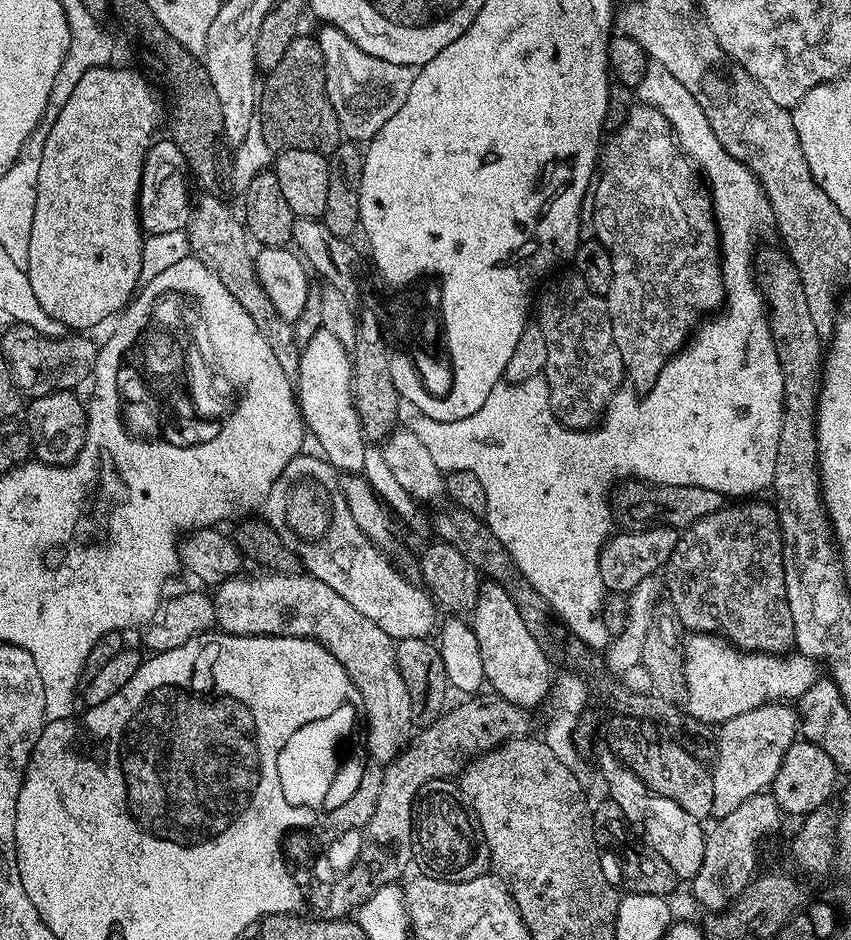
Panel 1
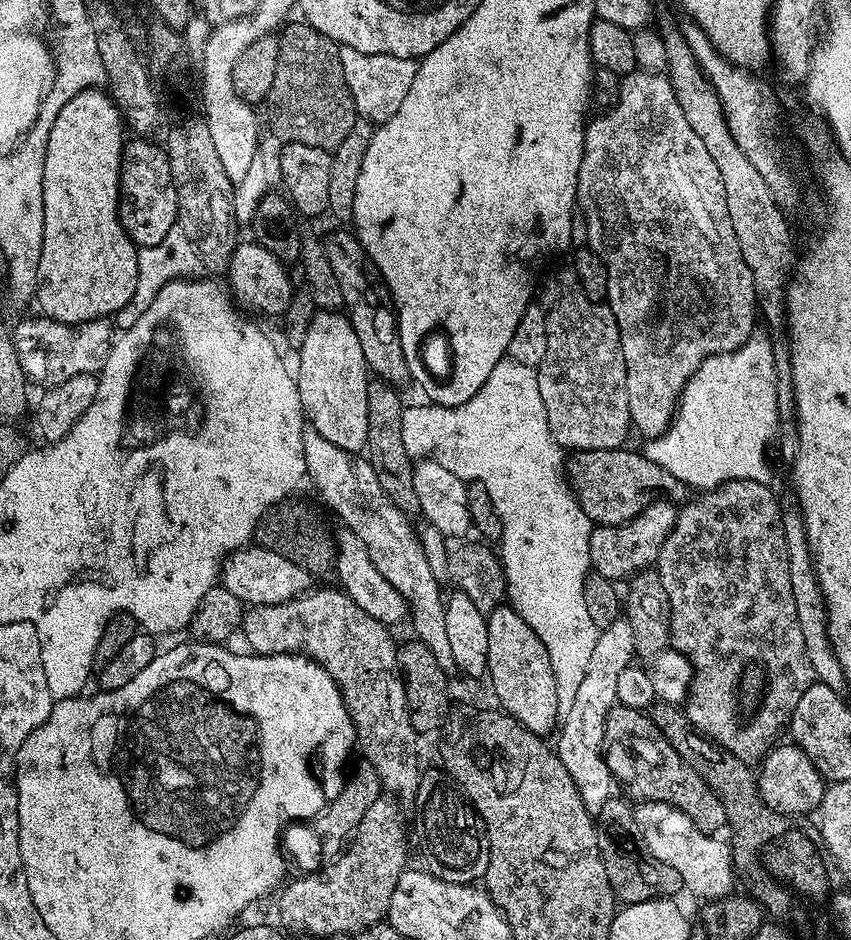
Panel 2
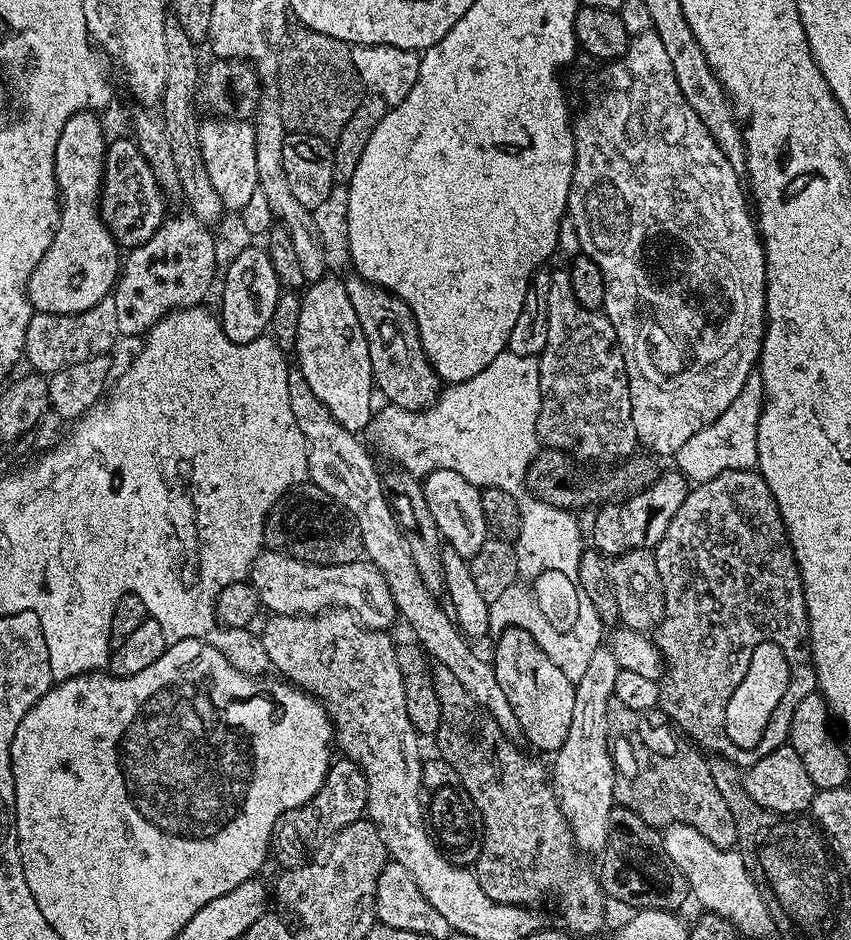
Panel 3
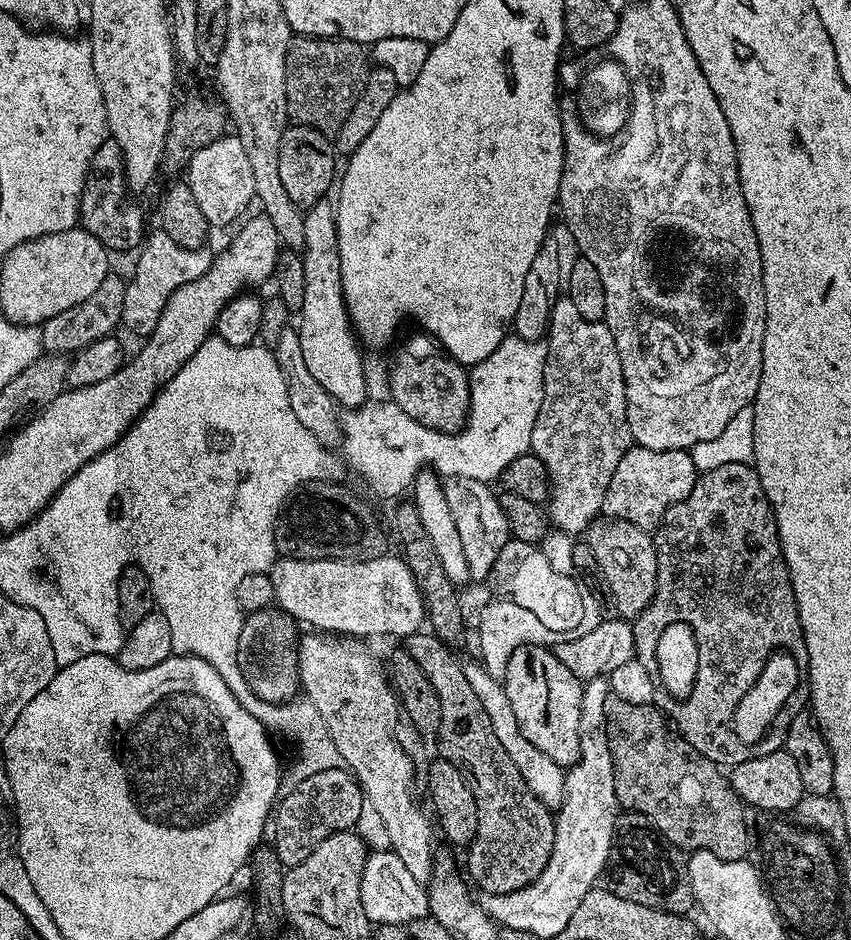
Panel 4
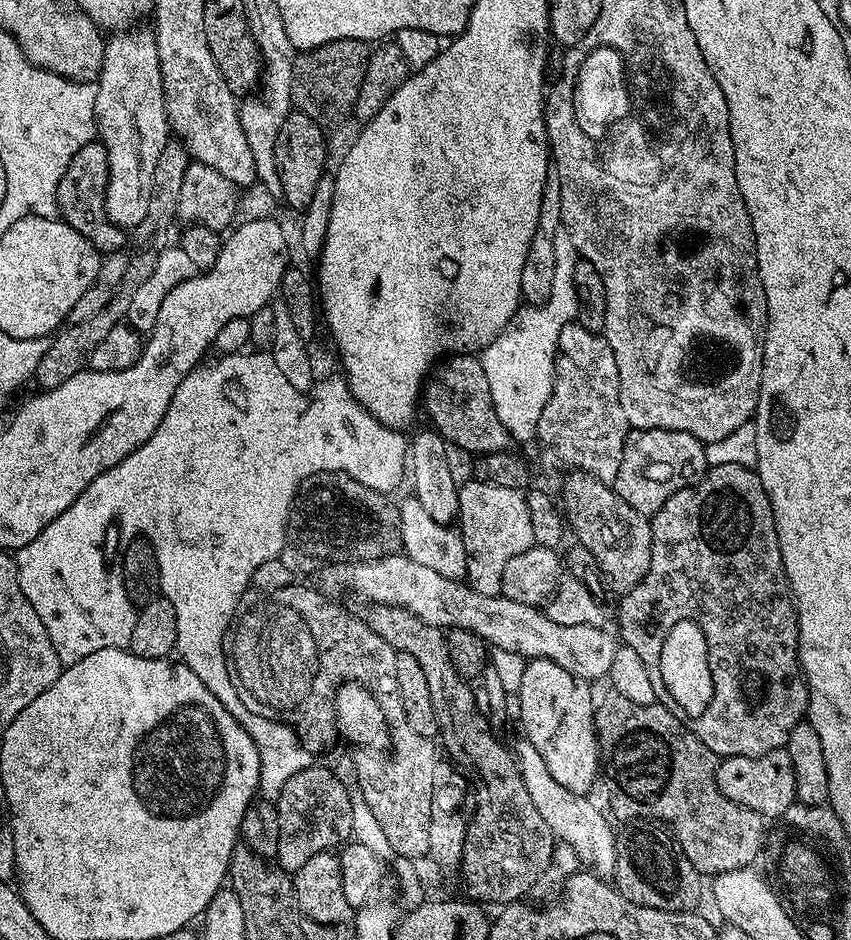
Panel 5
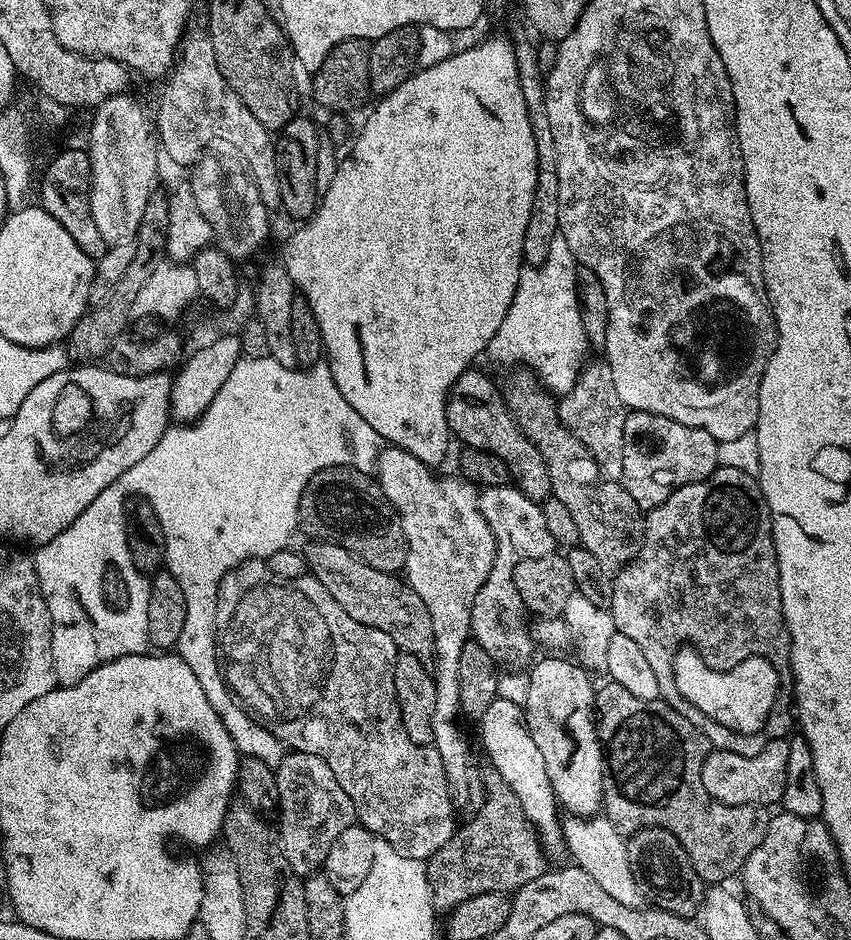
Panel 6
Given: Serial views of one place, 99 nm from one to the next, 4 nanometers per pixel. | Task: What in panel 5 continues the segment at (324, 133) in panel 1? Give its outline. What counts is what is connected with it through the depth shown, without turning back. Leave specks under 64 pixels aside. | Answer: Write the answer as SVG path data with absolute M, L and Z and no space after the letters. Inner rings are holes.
M338 39L301 53L293 63L292 103L295 111L314 118L321 126L336 124L347 112L349 115L360 96L368 53L367 41L358 39Z

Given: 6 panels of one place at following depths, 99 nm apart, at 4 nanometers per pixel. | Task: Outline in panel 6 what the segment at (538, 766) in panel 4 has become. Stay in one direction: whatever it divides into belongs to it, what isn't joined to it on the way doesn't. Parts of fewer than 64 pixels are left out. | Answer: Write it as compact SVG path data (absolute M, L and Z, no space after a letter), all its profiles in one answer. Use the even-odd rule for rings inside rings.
M597 814L587 818L569 815L563 821L564 842L567 855L572 855L571 863L577 868L586 870L610 898L622 902L622 906L645 907L646 897L640 891L640 883L634 878L634 870L630 870L630 854L625 833L615 828L607 816Z

